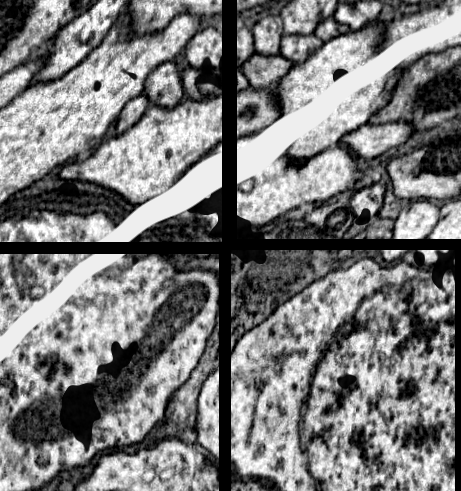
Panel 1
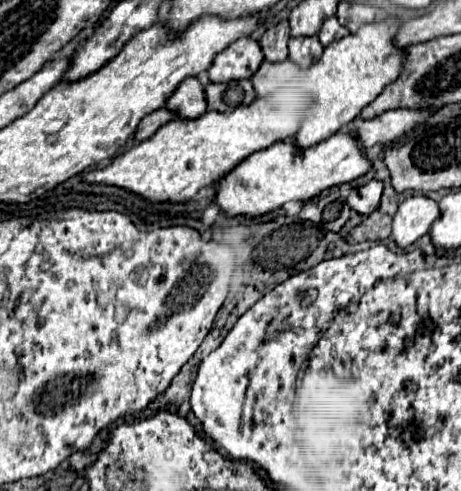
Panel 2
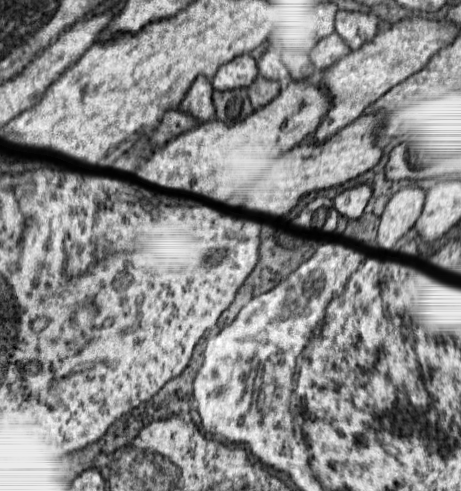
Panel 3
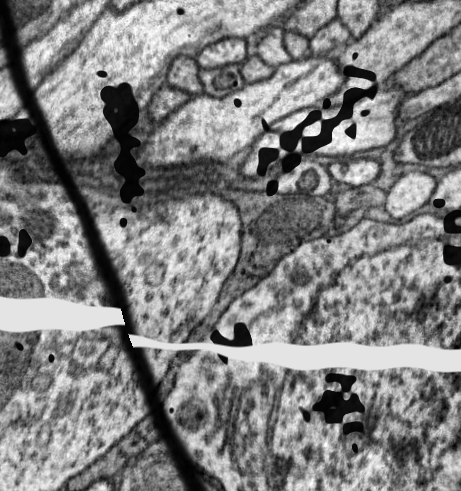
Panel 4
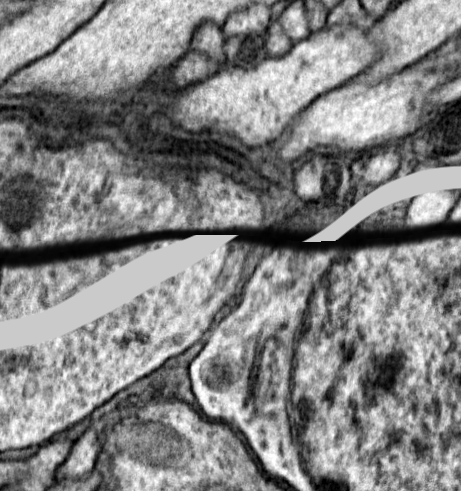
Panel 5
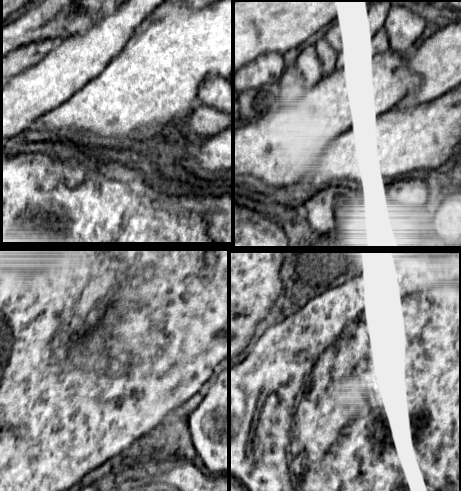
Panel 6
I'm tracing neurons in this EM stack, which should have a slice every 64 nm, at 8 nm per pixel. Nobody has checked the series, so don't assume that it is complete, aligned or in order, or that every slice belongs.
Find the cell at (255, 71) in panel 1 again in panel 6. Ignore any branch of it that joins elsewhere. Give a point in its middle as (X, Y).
(292, 84)

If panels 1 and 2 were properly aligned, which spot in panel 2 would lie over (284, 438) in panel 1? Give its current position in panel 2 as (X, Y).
(281, 423)

